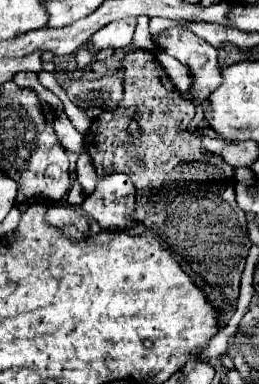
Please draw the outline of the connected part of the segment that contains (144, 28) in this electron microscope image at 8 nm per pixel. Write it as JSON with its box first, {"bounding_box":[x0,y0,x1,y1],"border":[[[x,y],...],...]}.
{"bounding_box":[132,16,155,51],"border":[[[139,16],[137,18],[137,25],[134,32],[132,44],[139,49],[146,49],[153,51],[155,49],[154,42],[151,39],[149,32],[149,18],[146,16]]]}

